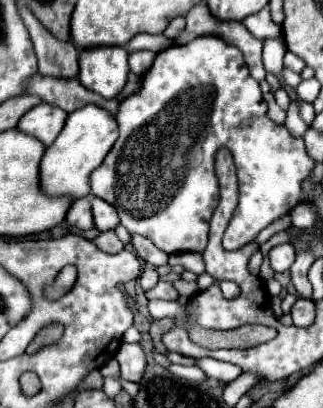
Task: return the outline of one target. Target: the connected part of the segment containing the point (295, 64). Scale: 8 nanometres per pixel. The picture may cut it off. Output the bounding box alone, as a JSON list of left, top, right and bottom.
[285,51,305,73]

